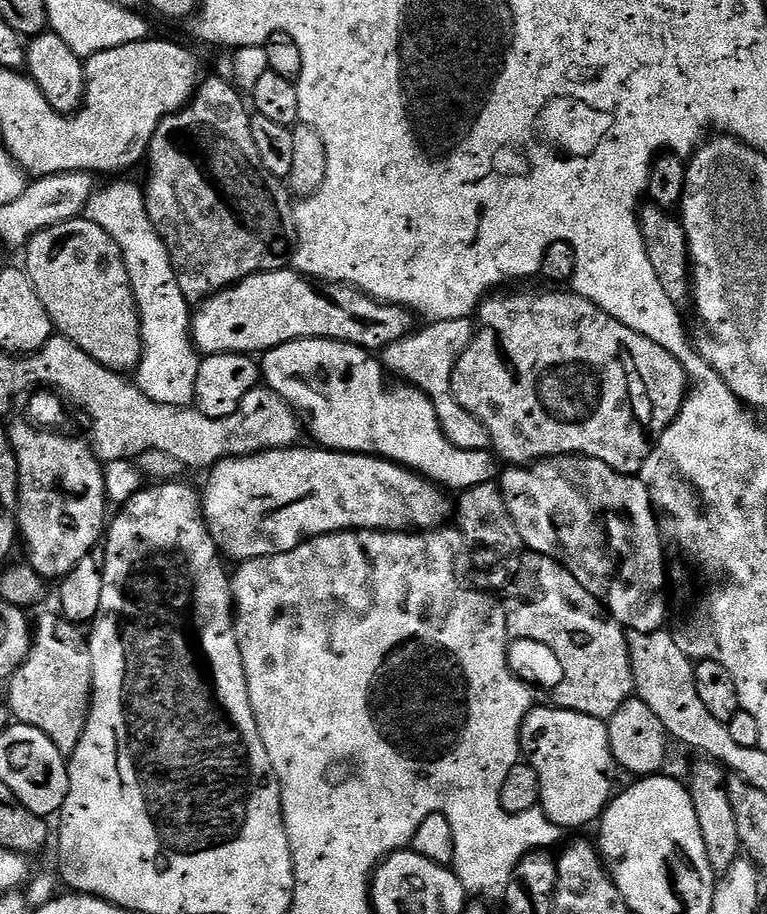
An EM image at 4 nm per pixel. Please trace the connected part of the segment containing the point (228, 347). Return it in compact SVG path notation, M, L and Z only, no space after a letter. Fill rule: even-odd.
M291 267L248 276L199 301L197 308L190 316L190 331L195 351L204 356L215 356L217 352L263 354L291 340L337 340L382 350L414 328L413 313L407 308L383 304L347 284L321 286Z

